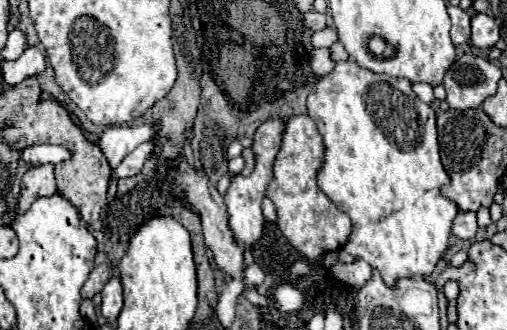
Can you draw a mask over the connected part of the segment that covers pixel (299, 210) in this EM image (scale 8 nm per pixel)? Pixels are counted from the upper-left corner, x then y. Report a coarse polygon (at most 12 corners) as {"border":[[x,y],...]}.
{"border":[[286,121],[266,195],[308,261],[344,247],[352,223],[316,185],[324,141]]}

